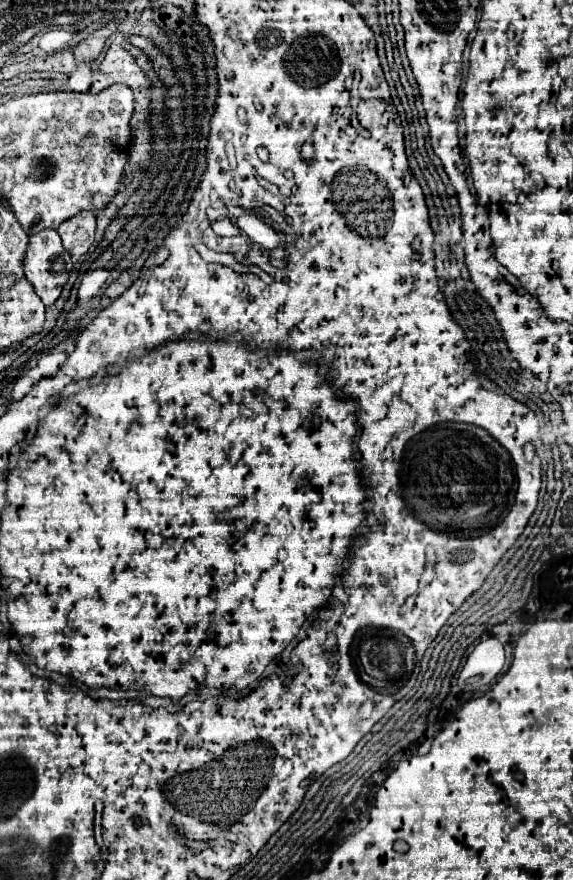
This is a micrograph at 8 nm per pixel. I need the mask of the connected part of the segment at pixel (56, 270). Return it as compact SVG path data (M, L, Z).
M53 229L31 235L25 255L25 277L41 297L45 307L51 307L71 275L71 255L65 253L61 237Z

